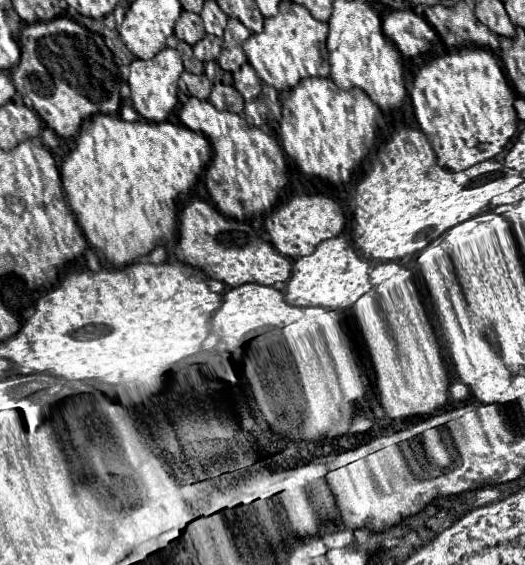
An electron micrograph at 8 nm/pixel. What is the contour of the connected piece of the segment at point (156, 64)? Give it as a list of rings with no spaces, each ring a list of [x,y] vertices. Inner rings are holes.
[[[162,49],[154,59],[142,61],[142,59],[134,59],[130,63],[130,77],[128,77],[128,85],[130,85],[130,99],[134,109],[148,121],[166,121],[166,117],[172,113],[172,109],[178,103],[178,79],[180,73],[184,71],[182,67],[182,59],[180,53],[176,49]]]

